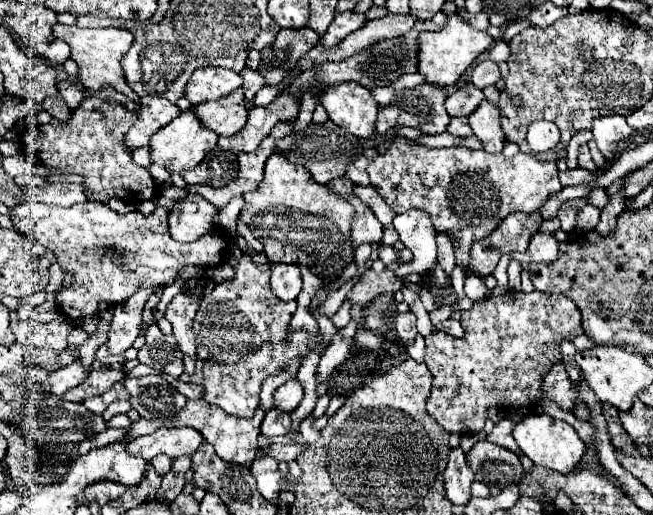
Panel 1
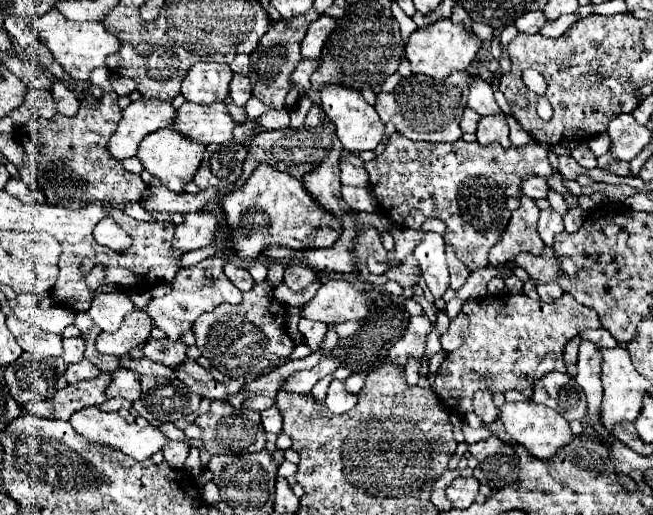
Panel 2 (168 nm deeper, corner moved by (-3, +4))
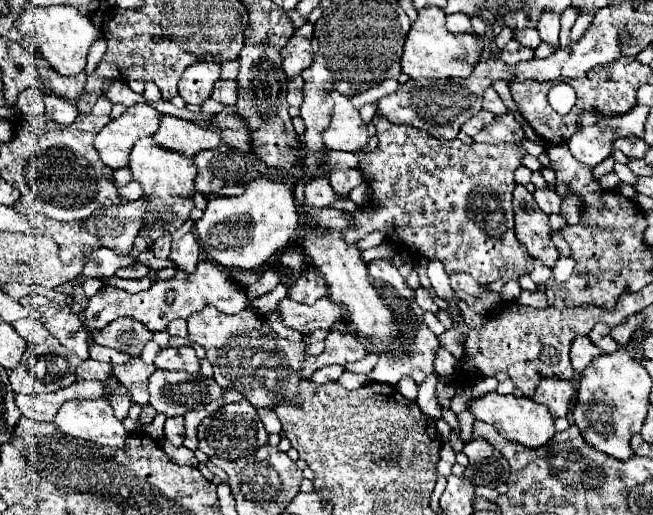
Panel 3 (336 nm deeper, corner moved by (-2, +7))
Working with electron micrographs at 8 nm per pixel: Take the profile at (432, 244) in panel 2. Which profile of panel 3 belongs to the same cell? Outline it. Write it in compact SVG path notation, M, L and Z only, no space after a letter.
M430 260L428 262L428 278L432 282L432 288L434 292L446 300L450 306L456 306L456 296L454 296L454 290L450 288L450 282L448 282L448 274L444 270L444 264L440 260Z

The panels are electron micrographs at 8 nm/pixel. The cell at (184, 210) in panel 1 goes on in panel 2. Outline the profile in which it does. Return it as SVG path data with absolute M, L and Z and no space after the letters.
M207 211L187 213L185 221L175 227L173 249L187 253L187 251L207 247L215 239L217 229L219 229L219 223L213 213L207 213Z

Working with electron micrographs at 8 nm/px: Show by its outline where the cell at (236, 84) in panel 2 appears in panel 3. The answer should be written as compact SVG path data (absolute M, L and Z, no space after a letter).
M218 80L214 84L212 98L222 104L236 104L238 100L238 82L236 80Z

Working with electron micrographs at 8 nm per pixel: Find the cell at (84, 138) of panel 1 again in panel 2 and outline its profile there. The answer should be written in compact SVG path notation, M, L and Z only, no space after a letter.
M105 91L97 107L81 101L81 109L75 117L55 115L51 119L37 117L23 125L17 133L25 153L33 153L35 159L35 187L45 195L49 205L61 205L69 209L85 207L85 203L105 203L105 207L117 207L123 211L127 203L137 203L147 185L139 175L123 169L121 161L107 153L107 141L117 129L121 109L117 105L117 93Z

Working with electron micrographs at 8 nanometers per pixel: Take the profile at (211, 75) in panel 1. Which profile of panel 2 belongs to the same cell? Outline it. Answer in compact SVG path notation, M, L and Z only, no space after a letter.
M195 63L181 81L181 95L191 103L209 105L229 95L233 71L225 63Z

